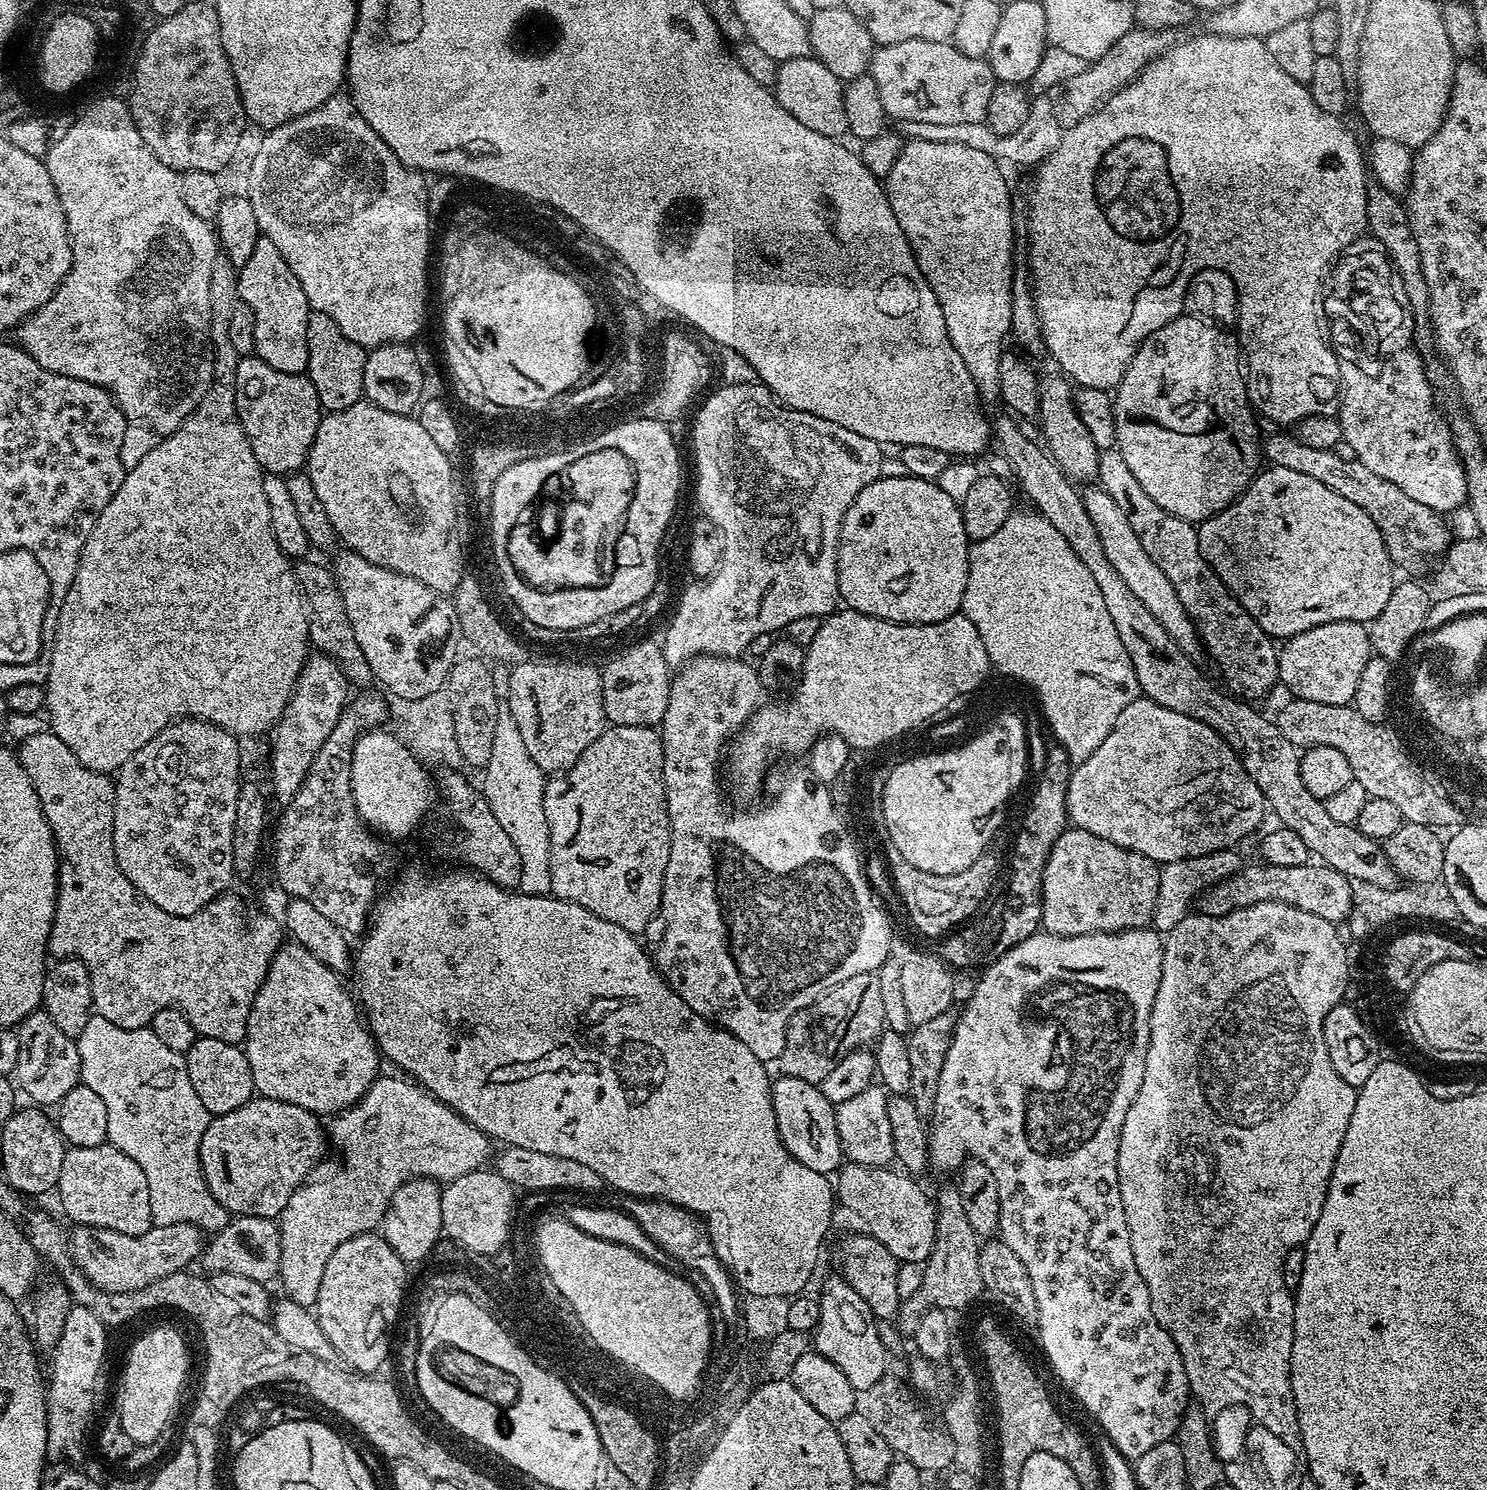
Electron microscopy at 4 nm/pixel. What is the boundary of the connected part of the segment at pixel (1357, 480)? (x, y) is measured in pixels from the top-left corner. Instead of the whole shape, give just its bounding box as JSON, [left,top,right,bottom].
[1263,430,1454,568]

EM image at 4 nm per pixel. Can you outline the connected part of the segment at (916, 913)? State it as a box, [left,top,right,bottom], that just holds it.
[883,843,1002,938]

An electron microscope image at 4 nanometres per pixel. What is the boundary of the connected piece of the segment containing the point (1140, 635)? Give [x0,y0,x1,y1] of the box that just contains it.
[990,415,1397,888]

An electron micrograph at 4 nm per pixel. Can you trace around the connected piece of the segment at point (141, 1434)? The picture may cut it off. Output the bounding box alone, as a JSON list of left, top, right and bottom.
[115,1328,188,1446]

